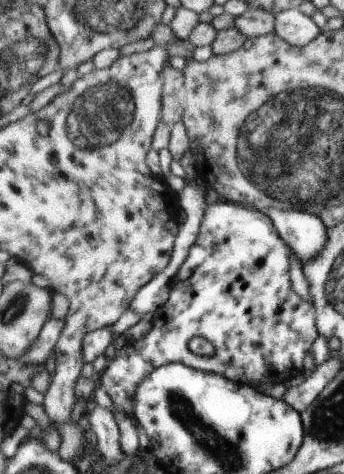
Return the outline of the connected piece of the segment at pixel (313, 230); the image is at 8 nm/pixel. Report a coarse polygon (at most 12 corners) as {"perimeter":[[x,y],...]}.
{"perimeter":[[297,208],[263,211],[301,265],[319,256],[327,228]]}

